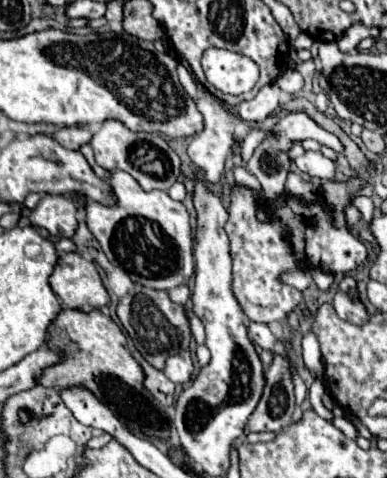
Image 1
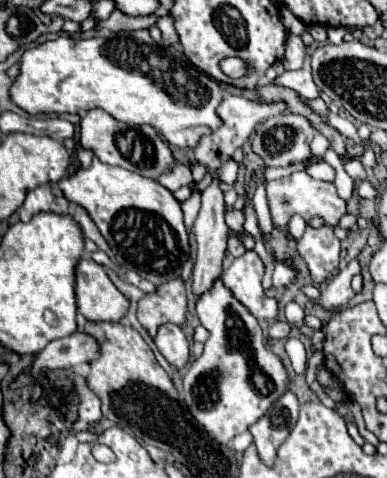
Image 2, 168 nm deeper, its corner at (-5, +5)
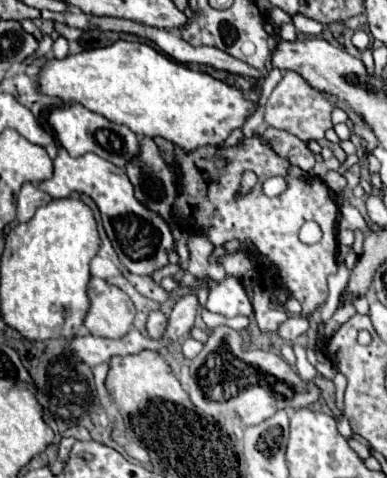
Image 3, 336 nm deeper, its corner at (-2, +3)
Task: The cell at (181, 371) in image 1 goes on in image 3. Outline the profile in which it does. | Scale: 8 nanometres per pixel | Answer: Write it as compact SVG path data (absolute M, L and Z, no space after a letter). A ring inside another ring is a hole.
M158 310L158 312L152 312L150 316L148 316L148 324L146 324L146 328L148 328L148 334L150 334L150 338L162 338L162 334L164 334L164 330L166 330L166 324L168 324L168 318Z

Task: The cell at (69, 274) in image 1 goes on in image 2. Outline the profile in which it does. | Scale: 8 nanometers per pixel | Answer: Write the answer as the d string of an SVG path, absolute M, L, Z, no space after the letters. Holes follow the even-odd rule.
M93 260L79 262L75 290L79 312L89 322L121 322L129 310L129 300Z

